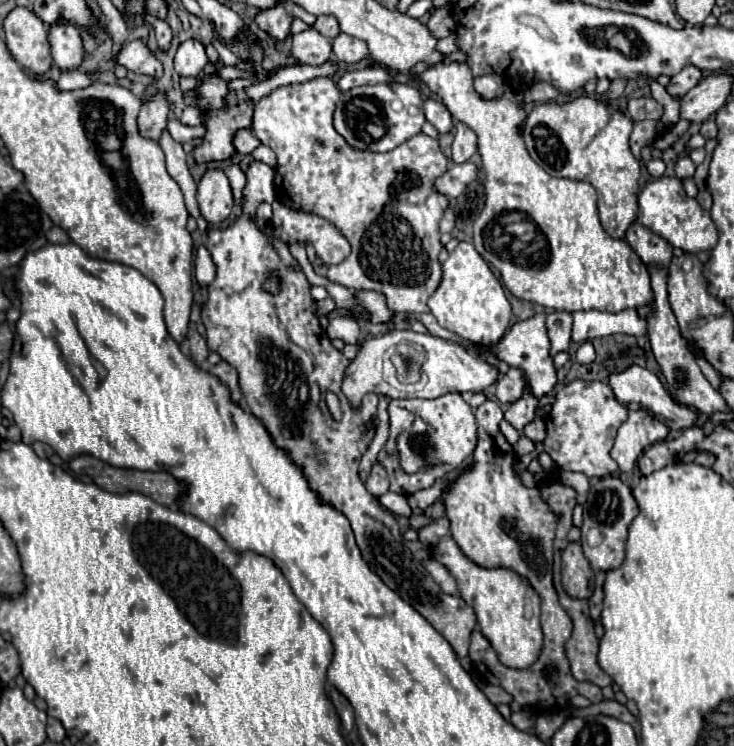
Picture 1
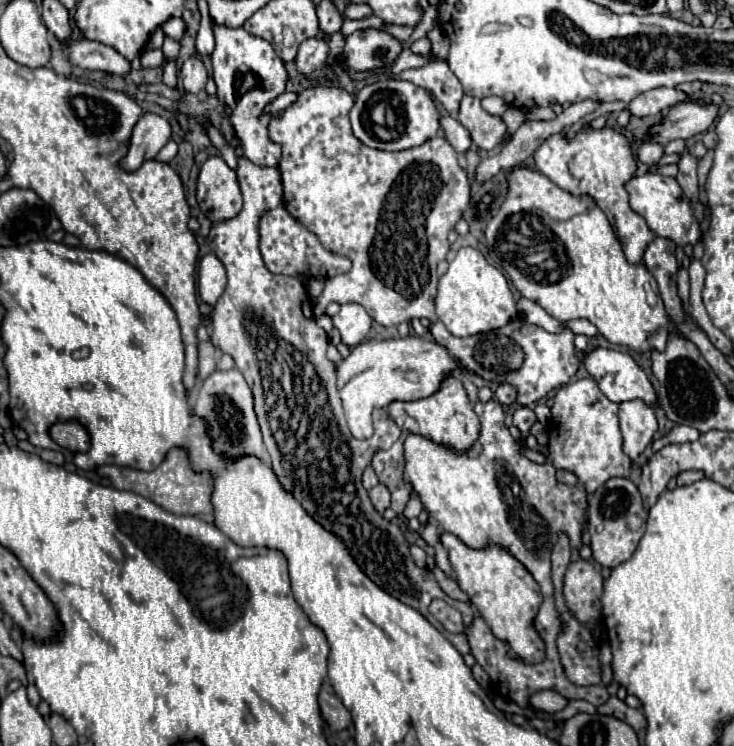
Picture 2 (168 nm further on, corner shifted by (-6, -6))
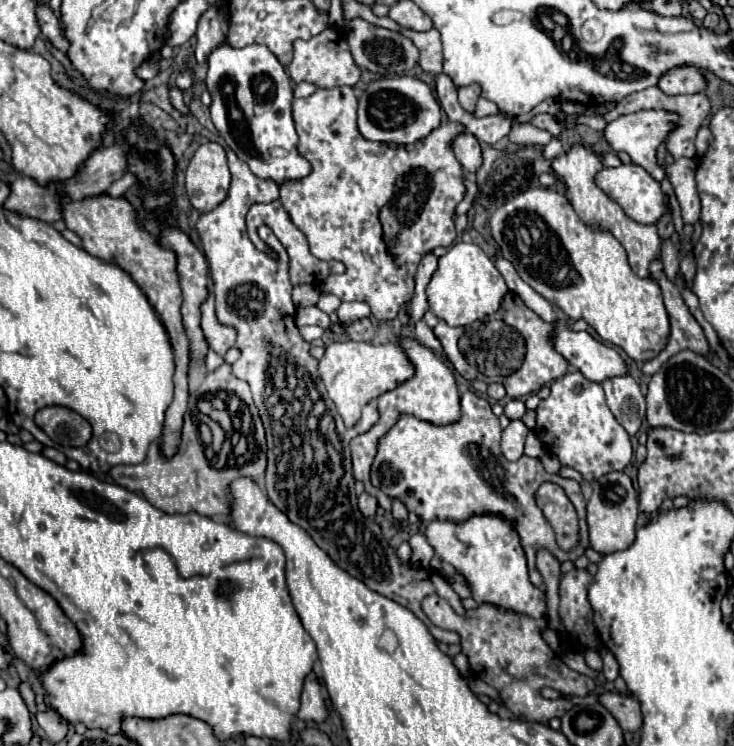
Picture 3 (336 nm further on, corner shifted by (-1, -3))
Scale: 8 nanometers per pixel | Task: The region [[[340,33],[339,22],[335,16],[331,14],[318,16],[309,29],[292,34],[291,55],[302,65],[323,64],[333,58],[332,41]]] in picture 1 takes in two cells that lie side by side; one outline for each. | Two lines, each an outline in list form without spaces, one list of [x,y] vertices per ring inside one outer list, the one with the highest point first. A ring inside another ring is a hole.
[[[331,14],[316,17],[315,23],[313,23],[311,27],[315,28],[315,31],[319,32],[319,34],[332,41],[341,33],[339,22],[337,22],[335,16]]]
[[[309,27],[304,32],[292,35],[291,55],[299,64],[320,65],[333,58],[332,40],[319,34],[315,28]]]

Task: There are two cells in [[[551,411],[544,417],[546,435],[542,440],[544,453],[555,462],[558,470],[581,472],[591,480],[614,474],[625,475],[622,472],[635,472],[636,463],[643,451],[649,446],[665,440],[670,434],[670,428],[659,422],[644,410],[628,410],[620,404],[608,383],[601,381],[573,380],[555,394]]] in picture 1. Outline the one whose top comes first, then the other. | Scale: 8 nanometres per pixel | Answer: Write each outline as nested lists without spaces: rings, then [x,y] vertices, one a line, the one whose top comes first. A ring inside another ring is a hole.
[[[573,380],[556,392],[554,397],[553,408],[543,418],[546,435],[542,442],[545,446],[544,453],[555,462],[558,470],[581,472],[591,480],[619,474],[618,465],[610,452],[619,425],[627,420],[630,410],[615,399],[608,383]]]
[[[630,410],[627,420],[623,421],[623,424],[619,425],[619,431],[616,432],[614,444],[612,444],[611,456],[615,463],[618,465],[619,474],[625,475],[622,472],[635,472],[637,470],[636,463],[643,451],[649,446],[665,440],[670,434],[670,428],[663,422],[659,422],[650,414],[647,414],[644,410]]]

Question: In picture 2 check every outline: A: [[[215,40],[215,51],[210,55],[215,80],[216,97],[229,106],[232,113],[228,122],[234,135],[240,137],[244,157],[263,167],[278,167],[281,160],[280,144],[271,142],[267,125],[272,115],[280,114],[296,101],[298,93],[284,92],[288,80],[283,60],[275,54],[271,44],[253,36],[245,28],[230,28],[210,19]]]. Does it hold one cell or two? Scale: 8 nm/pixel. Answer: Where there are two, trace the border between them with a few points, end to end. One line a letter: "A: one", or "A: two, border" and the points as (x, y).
A: two, border (283, 92), (263, 108), (263, 112), (270, 116)

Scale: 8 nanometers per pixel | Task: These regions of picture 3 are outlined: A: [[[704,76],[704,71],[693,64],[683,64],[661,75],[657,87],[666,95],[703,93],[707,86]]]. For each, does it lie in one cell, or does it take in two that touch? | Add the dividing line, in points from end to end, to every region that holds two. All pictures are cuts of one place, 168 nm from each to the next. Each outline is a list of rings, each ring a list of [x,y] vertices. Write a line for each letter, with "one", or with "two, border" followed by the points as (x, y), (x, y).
A: one

